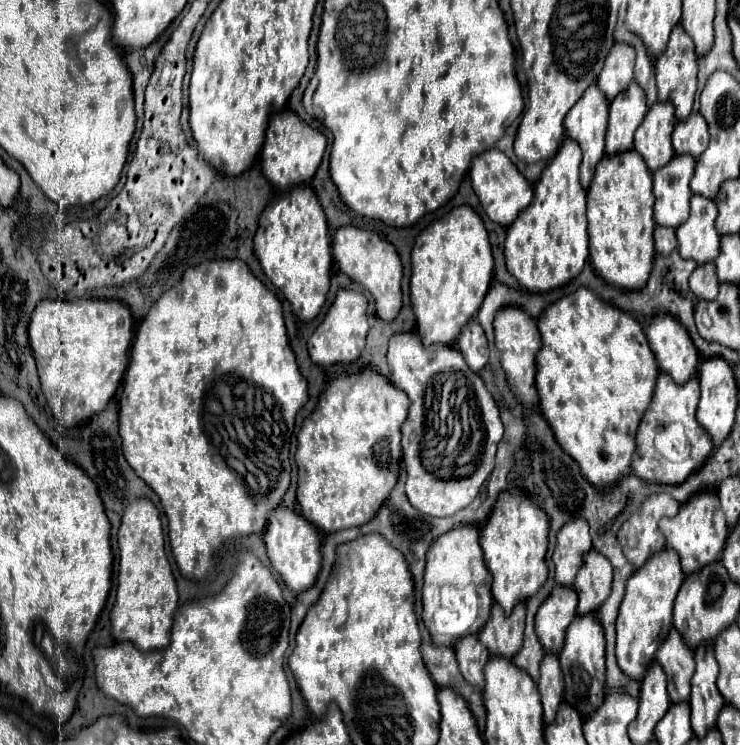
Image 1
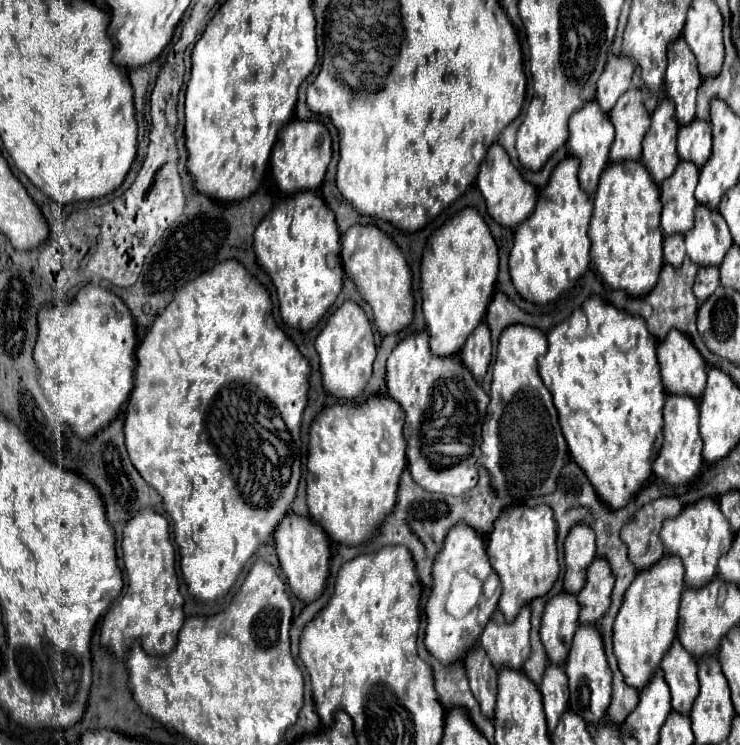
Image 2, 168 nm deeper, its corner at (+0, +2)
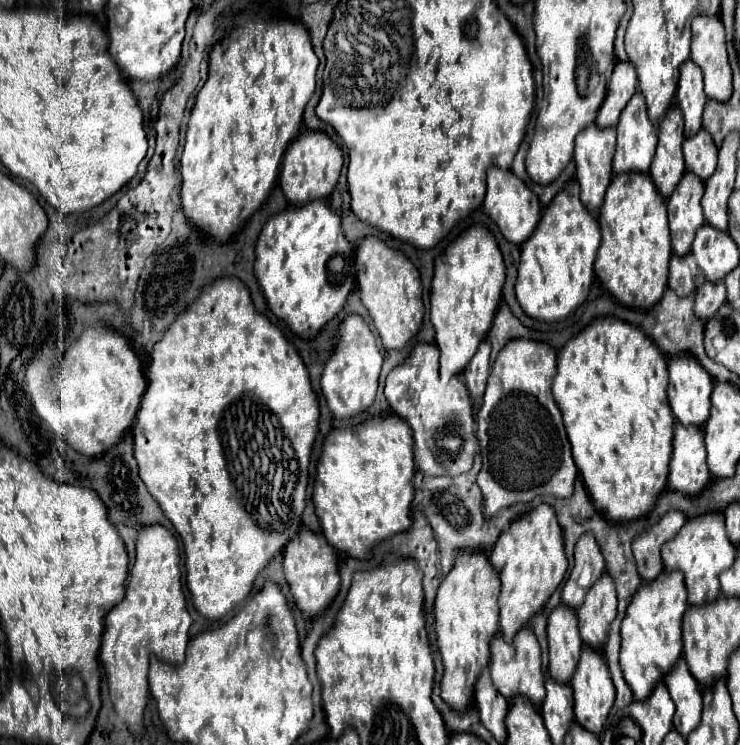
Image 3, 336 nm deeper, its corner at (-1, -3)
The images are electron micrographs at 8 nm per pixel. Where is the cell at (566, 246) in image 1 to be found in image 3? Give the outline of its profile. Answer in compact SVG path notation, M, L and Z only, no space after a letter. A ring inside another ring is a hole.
M569 181L543 211L533 235L521 247L519 277L515 293L521 309L537 321L561 321L569 317L589 295L593 283L593 261L601 243L597 219L579 199L577 181Z

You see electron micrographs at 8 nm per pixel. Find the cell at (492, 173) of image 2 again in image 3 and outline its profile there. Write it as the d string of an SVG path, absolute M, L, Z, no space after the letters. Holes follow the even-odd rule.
M491 167L487 171L487 195L485 195L485 213L497 223L503 237L515 245L521 245L529 233L537 227L537 221L541 219L541 203L537 195L511 171L501 167Z

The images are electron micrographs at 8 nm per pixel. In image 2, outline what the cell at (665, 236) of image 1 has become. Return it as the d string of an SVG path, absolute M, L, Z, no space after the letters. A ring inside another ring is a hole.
M672 234L664 240L664 262L666 264L672 264L674 268L678 268L682 264L686 256L686 250L684 250L684 240L682 236L678 234Z

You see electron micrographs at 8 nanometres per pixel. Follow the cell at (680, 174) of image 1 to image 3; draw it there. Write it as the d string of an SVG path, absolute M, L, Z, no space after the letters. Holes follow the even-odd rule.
M685 173L677 183L677 189L669 197L669 229L671 229L671 245L677 257L685 257L691 251L693 237L701 225L705 225L703 217L703 181L695 173Z

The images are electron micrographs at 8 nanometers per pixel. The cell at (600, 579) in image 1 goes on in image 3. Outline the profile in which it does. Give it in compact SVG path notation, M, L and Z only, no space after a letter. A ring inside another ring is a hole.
M605 573L593 589L589 589L585 603L577 609L579 633L585 645L601 651L605 647L609 625L617 615L617 597L613 579Z

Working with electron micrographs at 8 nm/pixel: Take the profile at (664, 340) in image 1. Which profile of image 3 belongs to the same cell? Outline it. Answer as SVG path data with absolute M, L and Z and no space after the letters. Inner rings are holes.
M673 357L669 361L669 405L681 425L703 429L711 413L713 379L695 357Z

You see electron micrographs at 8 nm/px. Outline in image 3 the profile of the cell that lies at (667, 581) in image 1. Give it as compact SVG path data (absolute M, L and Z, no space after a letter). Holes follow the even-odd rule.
M663 571L657 579L643 583L627 607L621 625L621 669L637 701L653 693L653 685L673 669L681 657L681 617L687 609L687 589L681 571Z

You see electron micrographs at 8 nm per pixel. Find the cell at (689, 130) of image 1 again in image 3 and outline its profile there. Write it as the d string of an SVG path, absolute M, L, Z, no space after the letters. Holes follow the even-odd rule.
M701 129L691 139L685 139L683 155L687 171L693 171L695 175L701 177L701 181L707 181L715 173L717 151L719 151L717 145L713 143L711 135L705 129Z

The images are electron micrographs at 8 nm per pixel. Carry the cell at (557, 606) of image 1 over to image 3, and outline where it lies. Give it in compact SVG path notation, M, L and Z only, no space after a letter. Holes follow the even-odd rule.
M559 605L549 615L547 625L549 639L549 675L555 681L569 683L573 669L577 669L577 657L581 655L583 641L577 633L577 615L567 605Z

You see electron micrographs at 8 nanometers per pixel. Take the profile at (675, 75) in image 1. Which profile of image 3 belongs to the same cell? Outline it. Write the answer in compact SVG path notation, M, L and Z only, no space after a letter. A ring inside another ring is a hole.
M685 61L681 67L677 101L685 117L685 137L693 137L701 129L703 107L707 103L707 95L703 91L703 73L693 61Z

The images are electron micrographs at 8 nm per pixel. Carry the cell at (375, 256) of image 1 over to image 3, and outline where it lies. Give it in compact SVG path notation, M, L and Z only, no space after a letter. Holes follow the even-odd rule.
M377 237L363 239L363 243L357 247L355 261L359 265L357 283L361 301L369 309L369 315L381 335L383 347L387 351L403 349L421 329L425 315L425 305L421 299L421 281L415 265L401 251L387 247Z

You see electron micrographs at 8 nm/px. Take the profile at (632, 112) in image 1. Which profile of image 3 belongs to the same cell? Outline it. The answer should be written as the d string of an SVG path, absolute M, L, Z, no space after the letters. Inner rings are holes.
M637 91L617 123L617 153L613 159L613 173L649 173L655 147L657 129L647 117L641 91Z

